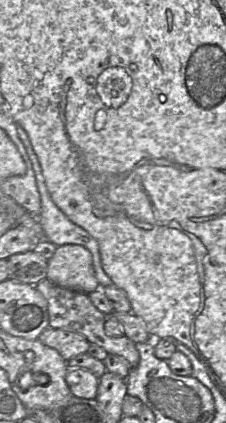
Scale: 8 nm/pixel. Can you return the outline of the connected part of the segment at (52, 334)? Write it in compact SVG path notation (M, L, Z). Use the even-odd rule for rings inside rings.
M47 327L38 339L58 351L66 361L87 353L90 346L89 341L80 333L52 327Z

